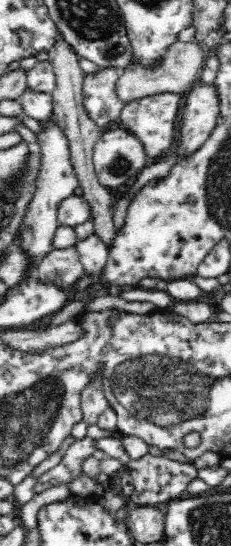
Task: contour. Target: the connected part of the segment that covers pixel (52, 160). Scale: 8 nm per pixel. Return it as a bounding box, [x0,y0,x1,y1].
[24,114,79,256]

